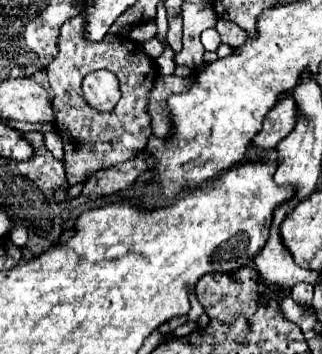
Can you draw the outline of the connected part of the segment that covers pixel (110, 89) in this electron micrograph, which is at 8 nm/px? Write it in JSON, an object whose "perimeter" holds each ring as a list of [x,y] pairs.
{"perimeter":[[[94,71],[82,81],[82,93],[91,107],[112,111],[121,98],[120,85],[114,73]]]}

